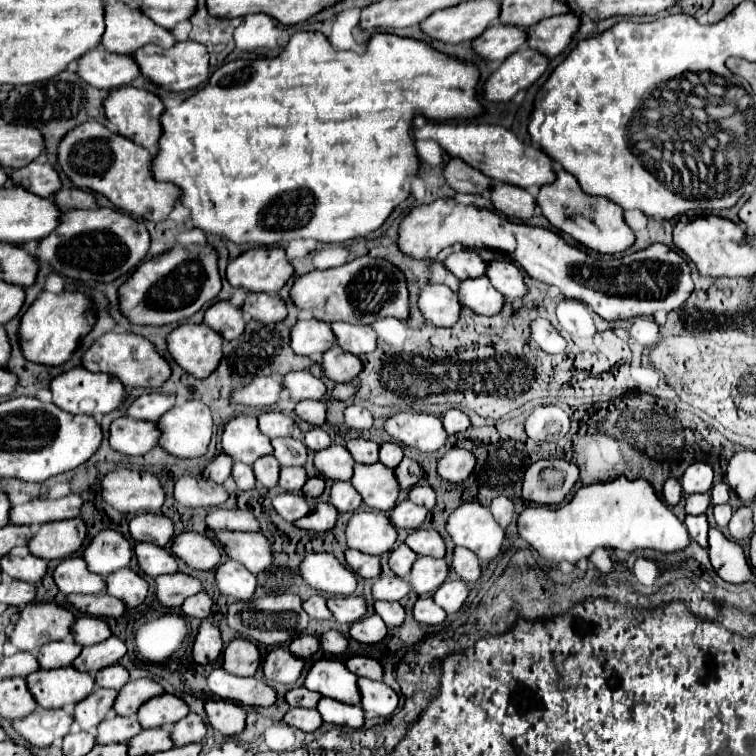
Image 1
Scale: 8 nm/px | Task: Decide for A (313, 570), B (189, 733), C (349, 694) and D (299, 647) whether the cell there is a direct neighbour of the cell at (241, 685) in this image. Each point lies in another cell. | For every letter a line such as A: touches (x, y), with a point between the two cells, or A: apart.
A: apart
B: apart
C: apart
D: apart

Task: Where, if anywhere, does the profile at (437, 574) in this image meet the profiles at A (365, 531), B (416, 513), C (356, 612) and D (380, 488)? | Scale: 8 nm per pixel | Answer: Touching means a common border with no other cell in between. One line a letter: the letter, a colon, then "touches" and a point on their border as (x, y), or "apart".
A: apart
B: apart
C: apart
D: apart

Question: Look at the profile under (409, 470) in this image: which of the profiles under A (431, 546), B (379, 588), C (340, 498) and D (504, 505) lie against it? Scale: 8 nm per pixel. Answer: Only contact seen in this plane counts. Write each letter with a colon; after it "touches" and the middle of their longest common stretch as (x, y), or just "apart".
A: apart
B: apart
C: apart
D: apart

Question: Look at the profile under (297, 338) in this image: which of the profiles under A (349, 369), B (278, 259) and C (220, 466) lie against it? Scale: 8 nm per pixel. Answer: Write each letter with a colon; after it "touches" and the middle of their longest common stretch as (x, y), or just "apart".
A: touches (328, 348)
B: apart
C: apart

